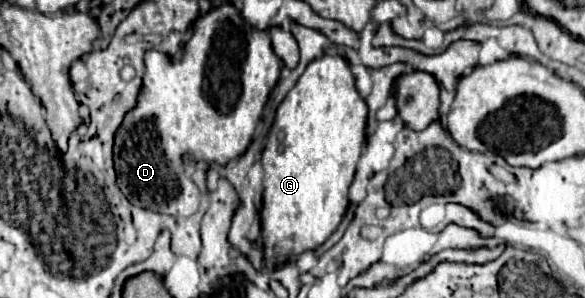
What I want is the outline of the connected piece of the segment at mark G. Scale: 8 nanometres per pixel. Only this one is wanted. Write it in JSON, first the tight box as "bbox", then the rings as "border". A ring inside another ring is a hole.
{"bbox":[261,56,367,268],"border":[[[321,56],[313,60],[295,88],[285,96],[275,114],[275,124],[267,136],[261,156],[265,170],[263,178],[263,208],[261,208],[261,238],[263,264],[279,268],[307,250],[321,246],[339,226],[349,206],[349,186],[355,176],[355,166],[361,156],[367,126],[367,104],[355,88],[349,64],[341,56]]]}

